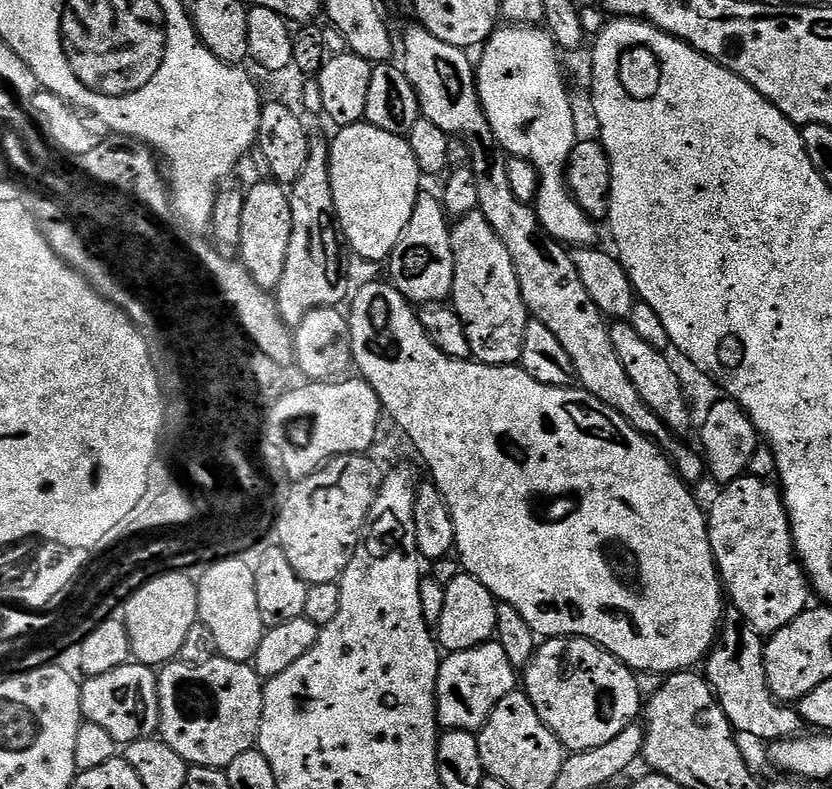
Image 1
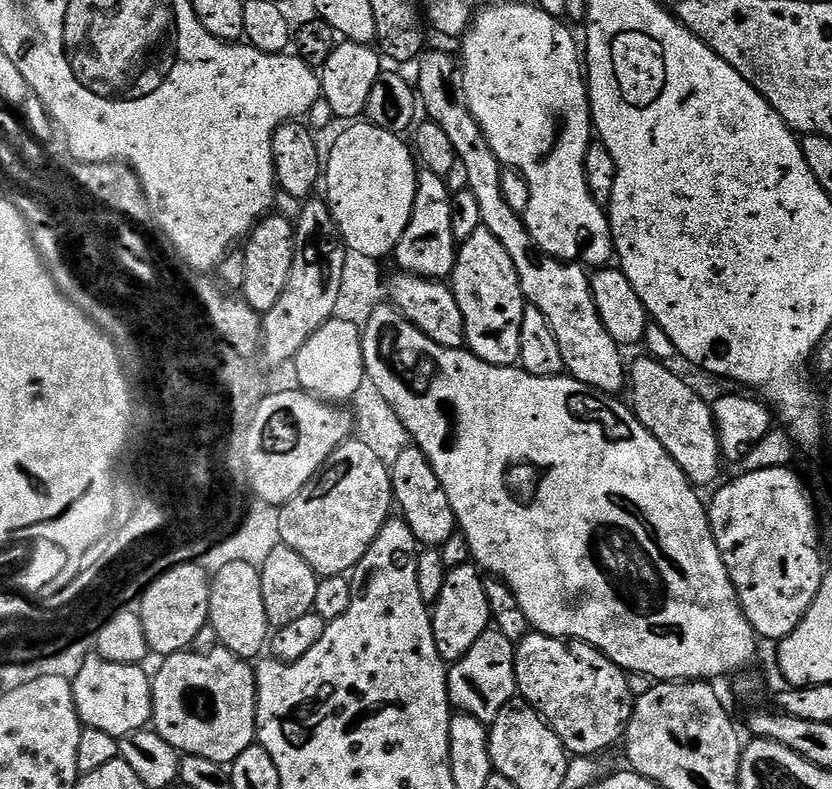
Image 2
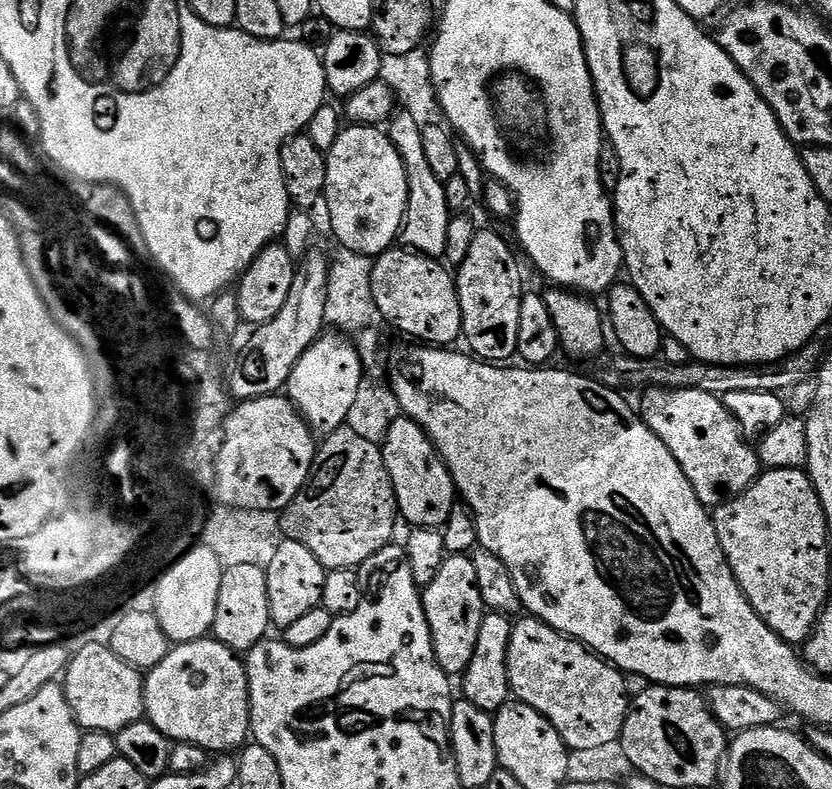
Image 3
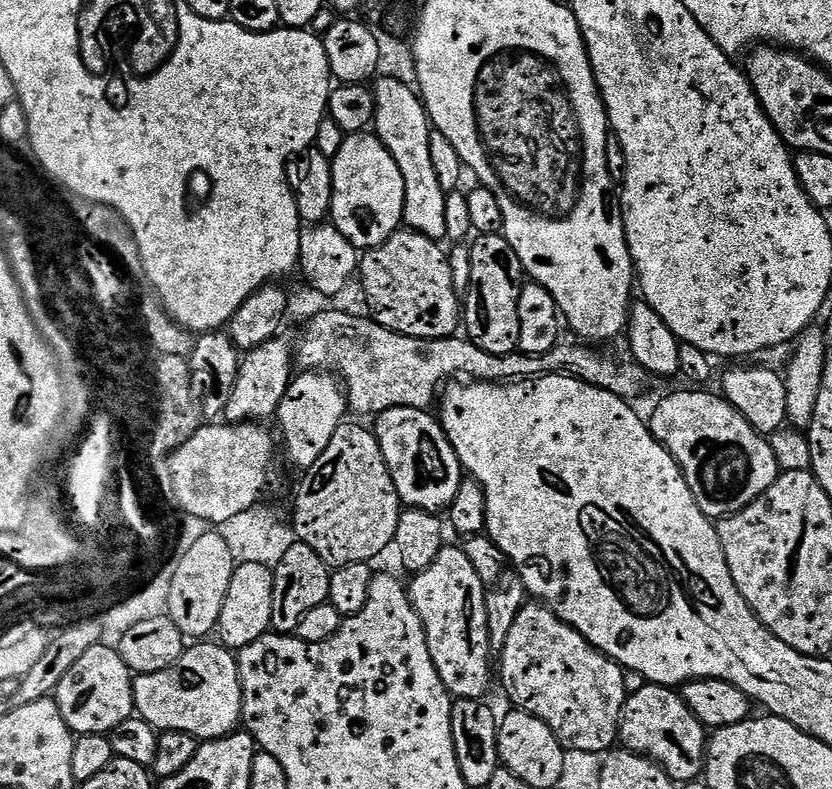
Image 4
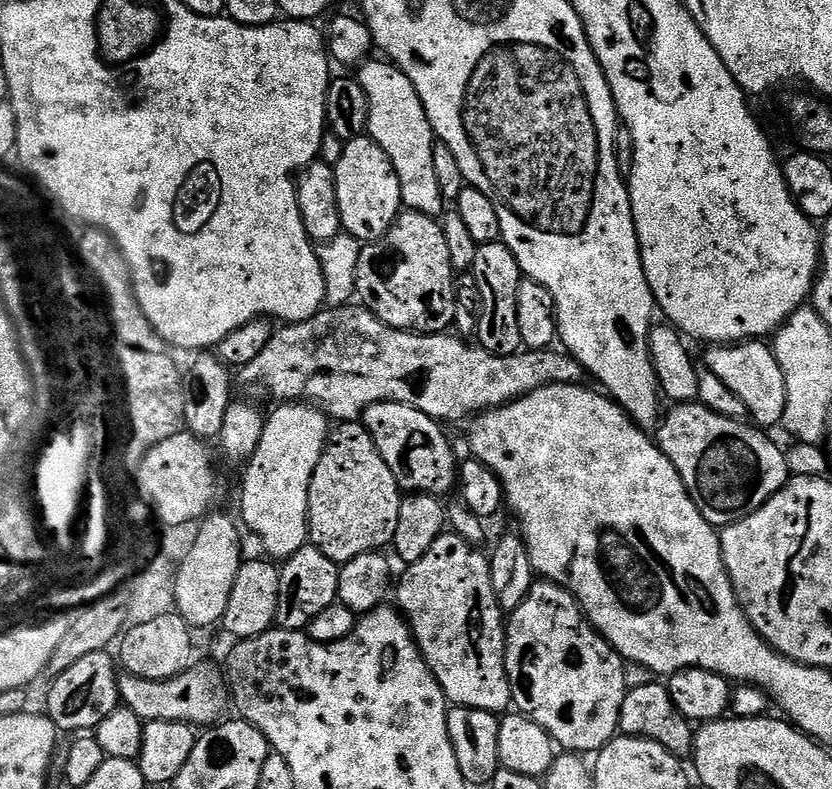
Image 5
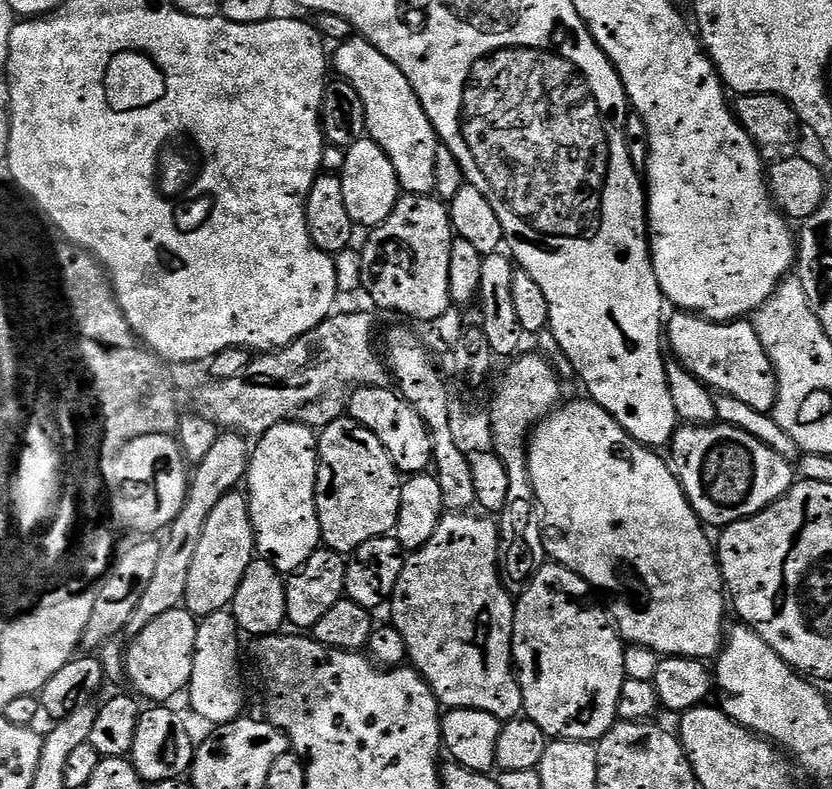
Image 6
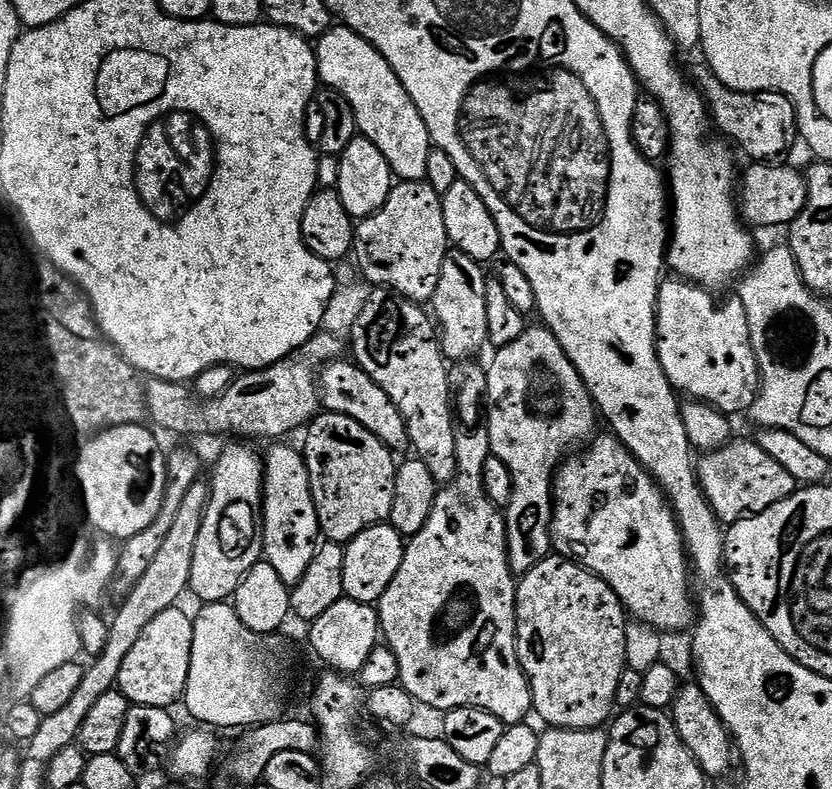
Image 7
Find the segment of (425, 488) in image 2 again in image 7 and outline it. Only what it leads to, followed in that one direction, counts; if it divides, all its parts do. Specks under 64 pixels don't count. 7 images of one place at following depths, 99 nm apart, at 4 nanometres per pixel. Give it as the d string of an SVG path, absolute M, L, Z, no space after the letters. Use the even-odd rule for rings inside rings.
M341 358L332 361L319 373L318 387L323 411L346 414L350 418L354 418L354 422L366 426L366 430L370 430L370 434L374 434L388 448L407 449L410 444L408 431L398 406L394 406L394 402L390 402L390 394L386 394L386 390L382 390L382 386L378 386L378 382L374 382L374 378L370 378L356 363L347 359Z

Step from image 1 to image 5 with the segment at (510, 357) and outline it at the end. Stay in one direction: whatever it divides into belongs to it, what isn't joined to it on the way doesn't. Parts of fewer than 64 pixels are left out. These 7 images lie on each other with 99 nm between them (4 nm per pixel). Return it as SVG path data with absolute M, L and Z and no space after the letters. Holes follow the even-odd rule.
M502 242L479 245L470 275L478 282L478 294L482 294L482 318L474 329L475 335L480 335L479 347L499 356L509 356L521 351L518 334L518 286L522 273L512 251Z

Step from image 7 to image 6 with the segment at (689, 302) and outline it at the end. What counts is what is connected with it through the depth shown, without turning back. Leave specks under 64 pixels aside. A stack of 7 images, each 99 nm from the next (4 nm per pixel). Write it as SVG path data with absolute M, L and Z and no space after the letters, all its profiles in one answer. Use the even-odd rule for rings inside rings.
M683 310L666 324L666 344L672 347L671 355L690 374L694 374L713 393L733 396L746 402L755 412L771 413L776 407L778 382L776 371L756 333L751 319L741 318L727 324L717 324Z

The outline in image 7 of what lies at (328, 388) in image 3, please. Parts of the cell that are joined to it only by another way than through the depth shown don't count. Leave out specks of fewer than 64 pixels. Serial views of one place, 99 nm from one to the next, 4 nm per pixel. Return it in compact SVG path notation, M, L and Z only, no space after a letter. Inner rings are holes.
M288 442L271 445L264 461L264 555L263 559L274 566L278 578L290 586L302 582L314 554L320 549L322 533L314 498L310 490L310 474L299 447L291 448Z

